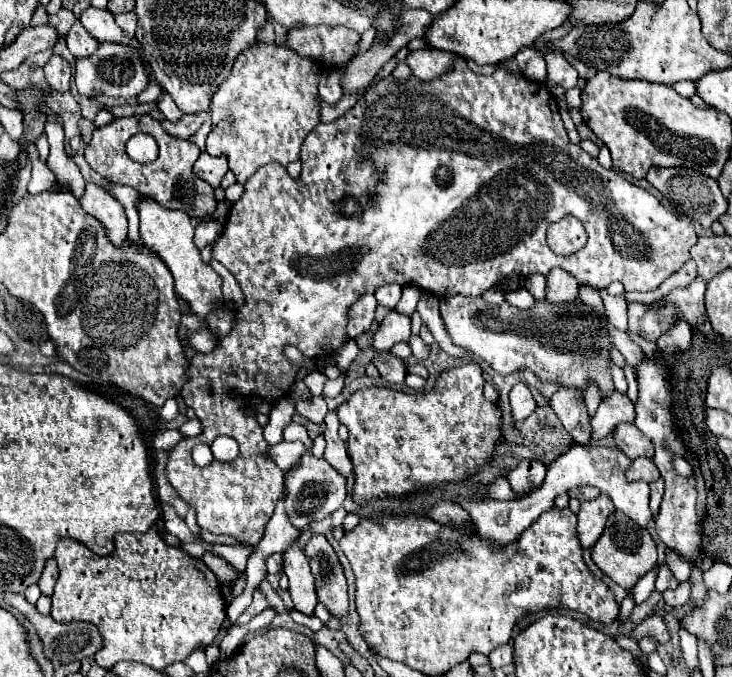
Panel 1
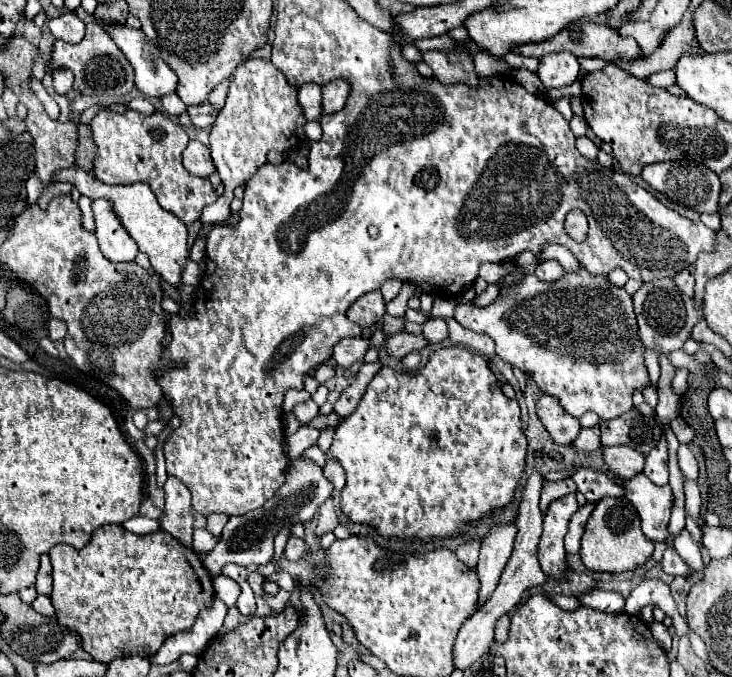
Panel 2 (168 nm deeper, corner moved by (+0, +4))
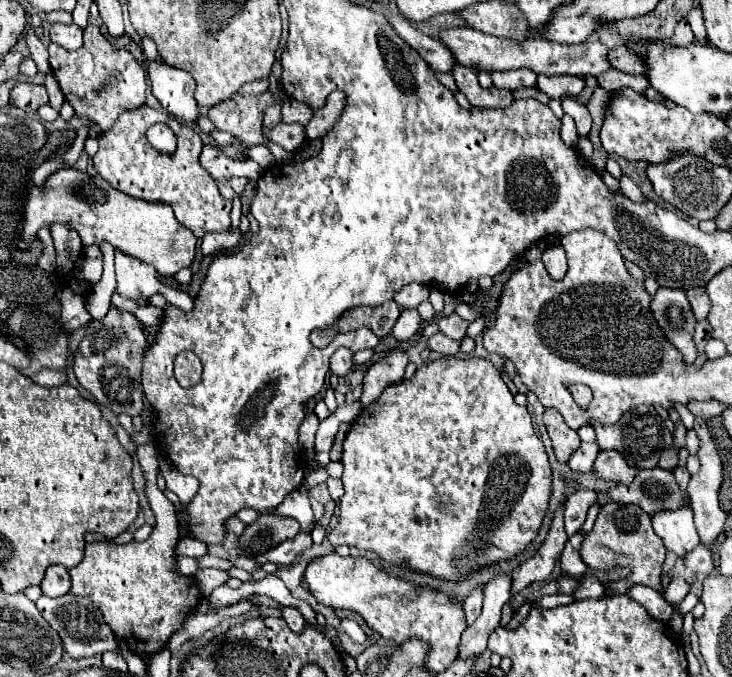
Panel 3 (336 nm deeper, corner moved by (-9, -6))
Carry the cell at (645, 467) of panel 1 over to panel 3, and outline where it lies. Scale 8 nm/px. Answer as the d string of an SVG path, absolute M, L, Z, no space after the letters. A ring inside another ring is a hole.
M600 450L598 458L594 462L594 470L600 478L612 480L612 482L622 482L622 484L630 484L638 476L638 468L628 466L628 462L622 458L622 454L614 452L614 450Z

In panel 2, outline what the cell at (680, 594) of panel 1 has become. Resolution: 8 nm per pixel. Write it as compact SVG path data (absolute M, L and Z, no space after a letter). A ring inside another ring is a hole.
M683 528L681 532L679 532L679 536L675 538L675 550L683 556L683 558L697 558L697 564L691 564L693 568L691 568L691 572L689 574L693 574L695 570L697 572L701 572L703 570L703 560L701 560L701 554L699 554L699 546L695 544L695 540L691 538L691 534L689 534L689 530L687 528Z

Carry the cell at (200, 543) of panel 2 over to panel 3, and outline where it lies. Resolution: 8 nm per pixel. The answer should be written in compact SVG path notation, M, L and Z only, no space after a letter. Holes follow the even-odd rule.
M182 536L176 548L178 556L190 556L190 558L202 558L208 554L208 546L192 536Z

